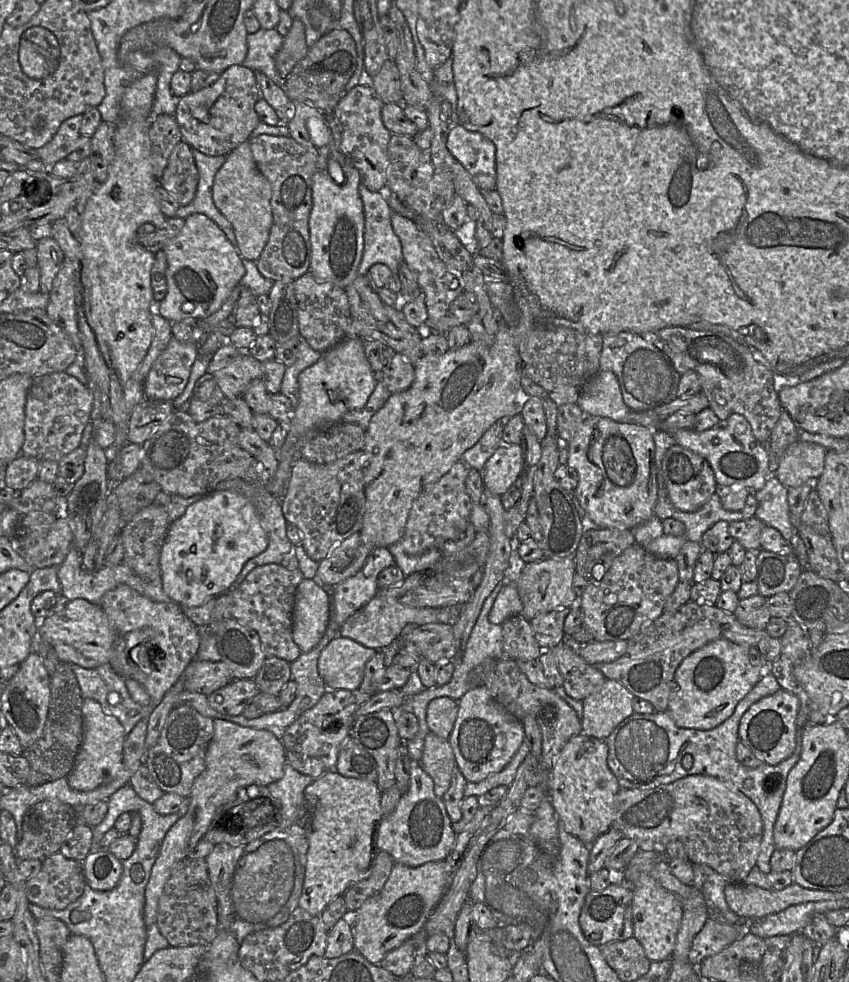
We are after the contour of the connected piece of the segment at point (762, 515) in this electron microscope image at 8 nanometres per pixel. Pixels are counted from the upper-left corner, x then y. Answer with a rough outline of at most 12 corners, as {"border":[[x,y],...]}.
{"border":[[775,476],[753,492],[755,517],[789,541],[788,488]]}

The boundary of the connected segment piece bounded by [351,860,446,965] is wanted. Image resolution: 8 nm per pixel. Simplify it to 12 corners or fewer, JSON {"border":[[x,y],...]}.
{"border":[[394,863],[352,924],[379,965],[446,891],[446,863]]}

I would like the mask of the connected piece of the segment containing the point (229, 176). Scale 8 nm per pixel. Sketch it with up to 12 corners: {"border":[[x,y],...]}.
{"border":[[250,141],[215,175],[213,200],[242,258],[269,238],[272,188]]}

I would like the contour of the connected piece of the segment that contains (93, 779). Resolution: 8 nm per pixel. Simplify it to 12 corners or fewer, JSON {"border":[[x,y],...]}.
{"border":[[93,699],[69,786],[90,791],[122,767],[125,732]]}

